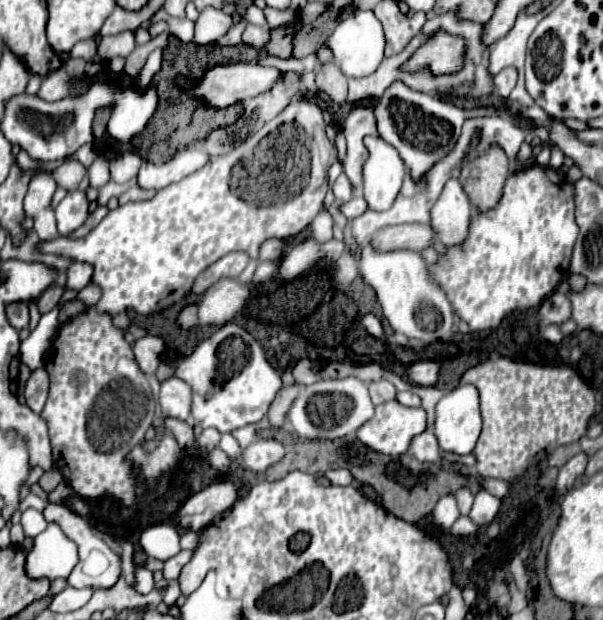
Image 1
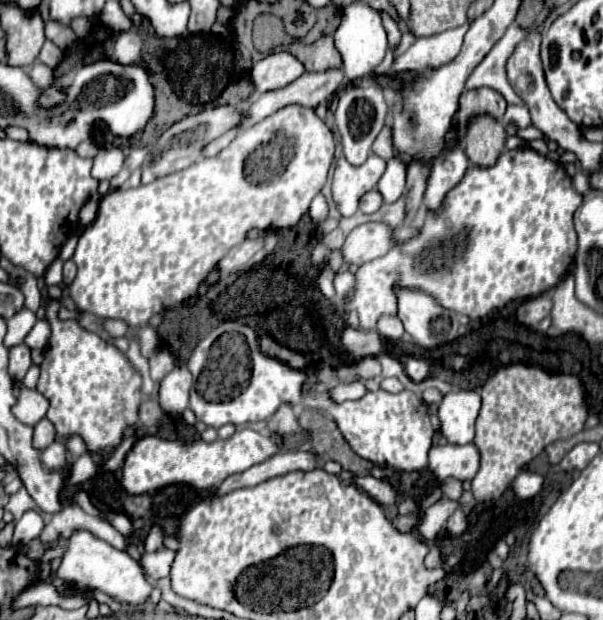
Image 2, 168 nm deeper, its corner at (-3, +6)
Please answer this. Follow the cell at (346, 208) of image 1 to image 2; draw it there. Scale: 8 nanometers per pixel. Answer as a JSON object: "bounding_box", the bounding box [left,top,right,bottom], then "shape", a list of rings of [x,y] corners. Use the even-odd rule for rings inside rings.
{"bounding_box":[359,190,383,214],"shape":[[[371,190],[371,192],[367,192],[363,198],[361,198],[361,204],[359,204],[359,210],[363,212],[363,214],[373,214],[373,212],[377,212],[379,208],[381,208],[381,204],[383,204],[383,198],[381,198],[381,192],[379,190]]]}

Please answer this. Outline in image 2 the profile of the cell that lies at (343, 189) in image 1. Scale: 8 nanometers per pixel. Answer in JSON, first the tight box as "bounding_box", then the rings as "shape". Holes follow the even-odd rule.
{"bounding_box":[331,154,387,216],"shape":[[[371,154],[361,166],[351,166],[343,156],[337,160],[331,192],[335,206],[343,216],[353,216],[359,210],[361,196],[377,186],[385,166],[387,162],[377,154]]]}

